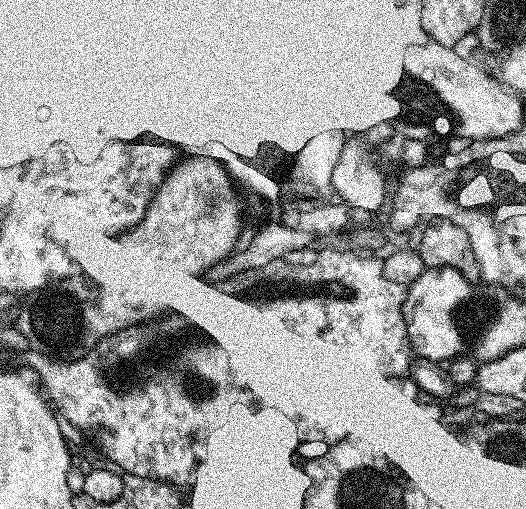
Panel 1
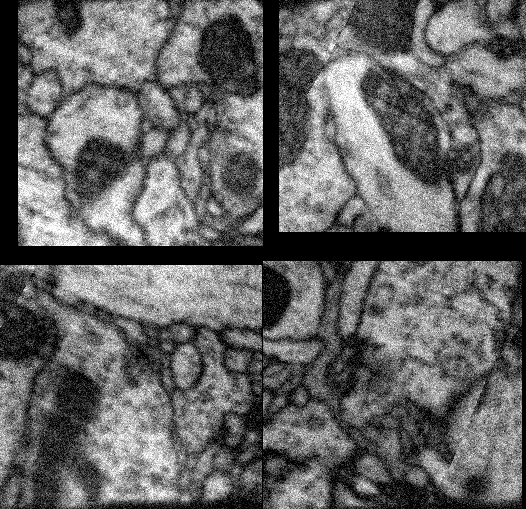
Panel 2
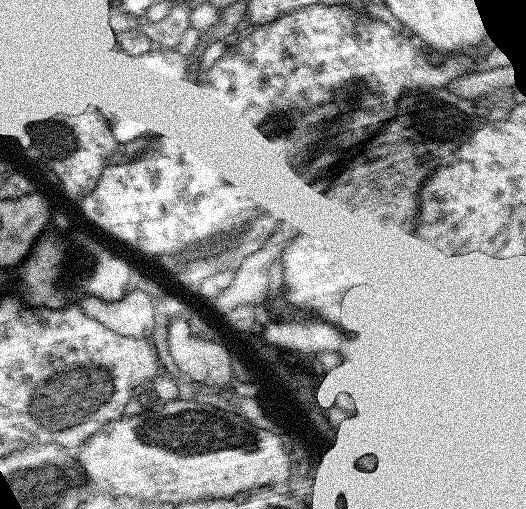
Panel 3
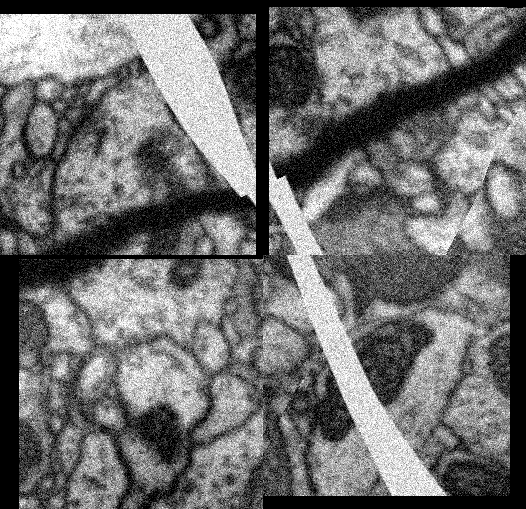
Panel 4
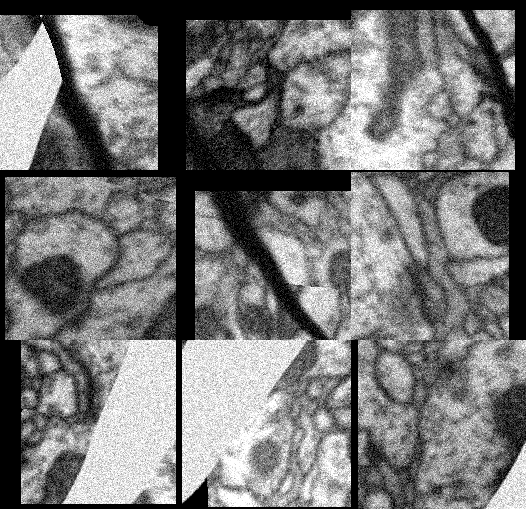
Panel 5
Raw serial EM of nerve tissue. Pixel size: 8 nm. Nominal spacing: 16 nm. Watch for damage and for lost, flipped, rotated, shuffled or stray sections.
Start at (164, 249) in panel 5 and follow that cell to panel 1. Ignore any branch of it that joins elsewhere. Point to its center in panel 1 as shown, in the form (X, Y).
(443, 243)

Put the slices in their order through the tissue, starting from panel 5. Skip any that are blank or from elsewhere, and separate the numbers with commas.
5, 2, 1, 4, 3

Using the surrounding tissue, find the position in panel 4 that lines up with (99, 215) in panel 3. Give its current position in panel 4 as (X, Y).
(113, 322)

